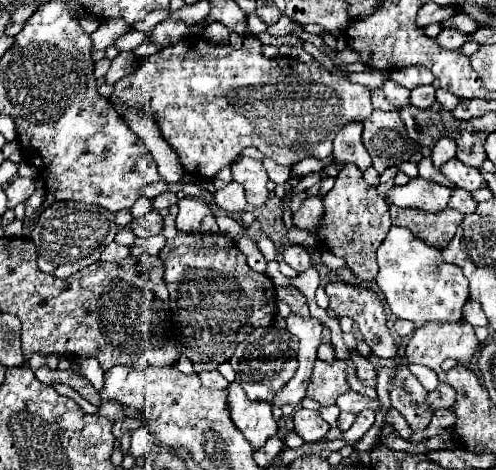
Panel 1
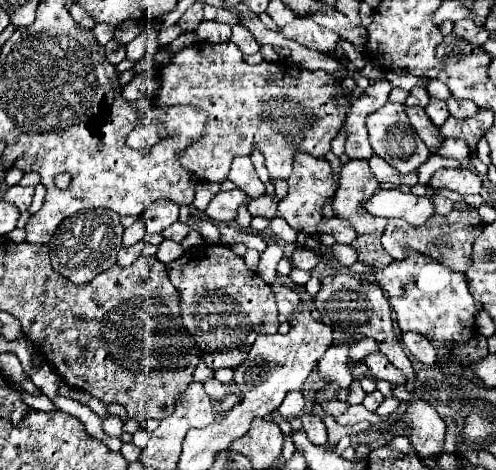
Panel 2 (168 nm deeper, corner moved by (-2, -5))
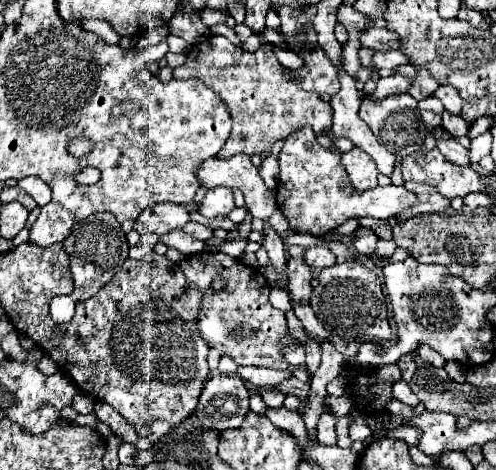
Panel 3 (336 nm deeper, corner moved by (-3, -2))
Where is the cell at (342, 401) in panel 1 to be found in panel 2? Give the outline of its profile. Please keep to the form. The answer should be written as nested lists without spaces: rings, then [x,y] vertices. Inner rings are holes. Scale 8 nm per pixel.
[[[327,401],[327,403],[321,403],[321,407],[327,411],[327,413],[331,413],[333,417],[339,417],[341,413],[345,413],[347,409],[349,409],[349,403],[347,401]]]

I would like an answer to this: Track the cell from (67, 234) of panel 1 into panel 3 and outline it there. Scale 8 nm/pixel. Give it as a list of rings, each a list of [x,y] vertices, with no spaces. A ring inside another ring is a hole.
[[[94,214],[84,224],[76,224],[72,234],[62,242],[66,252],[70,254],[70,272],[74,276],[74,292],[70,295],[55,296],[50,303],[50,316],[58,324],[69,322],[74,316],[75,305],[78,300],[92,298],[102,286],[106,286],[112,276],[122,268],[124,260],[128,258],[128,242],[126,234],[120,228],[120,222],[108,214]]]

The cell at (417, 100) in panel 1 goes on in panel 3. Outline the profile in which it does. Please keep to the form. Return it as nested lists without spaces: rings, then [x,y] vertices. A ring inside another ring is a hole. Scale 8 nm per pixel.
[[[444,112],[444,130],[450,132],[452,136],[468,136],[468,130],[472,124],[466,124],[466,120],[462,120],[462,116],[454,116],[450,112]]]

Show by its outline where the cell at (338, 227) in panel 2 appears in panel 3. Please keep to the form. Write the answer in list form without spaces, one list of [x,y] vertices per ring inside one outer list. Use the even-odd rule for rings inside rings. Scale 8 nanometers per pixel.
[[[358,228],[356,232],[356,242],[354,242],[354,248],[360,252],[360,254],[364,254],[364,256],[374,256],[374,258],[378,258],[378,260],[384,260],[384,262],[388,262],[386,258],[382,258],[382,256],[376,256],[376,250],[378,250],[378,246],[376,246],[376,242],[378,242],[378,236],[372,232],[372,230],[368,230],[368,228]]]

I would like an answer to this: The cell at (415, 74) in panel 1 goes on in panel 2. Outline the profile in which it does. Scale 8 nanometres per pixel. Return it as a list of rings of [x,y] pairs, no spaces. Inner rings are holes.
[[[413,87],[413,89],[409,91],[405,103],[407,103],[407,105],[421,105],[421,107],[425,107],[425,105],[429,103],[429,93],[427,93],[427,89],[425,89],[425,87]]]

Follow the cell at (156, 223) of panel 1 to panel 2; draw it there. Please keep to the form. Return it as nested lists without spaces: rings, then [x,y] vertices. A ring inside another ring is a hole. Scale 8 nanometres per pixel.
[[[177,221],[177,223],[173,223],[173,227],[167,227],[165,231],[161,231],[161,235],[163,235],[165,239],[177,241],[177,243],[181,243],[181,239],[183,239],[187,233],[189,233],[189,227],[187,227],[185,223],[181,223],[181,221]]]

